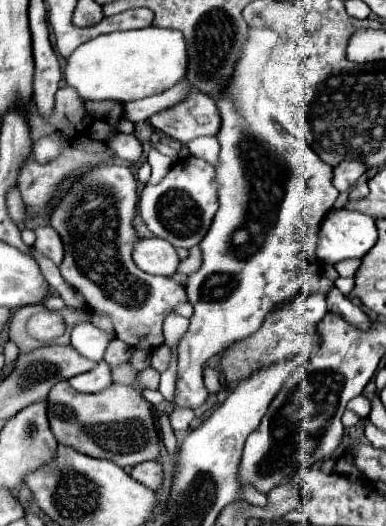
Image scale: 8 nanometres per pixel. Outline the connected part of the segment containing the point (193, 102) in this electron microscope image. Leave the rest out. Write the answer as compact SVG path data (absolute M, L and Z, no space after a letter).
M192 92L184 102L152 116L150 124L186 144L198 136L216 136L220 128L220 114L210 96Z

